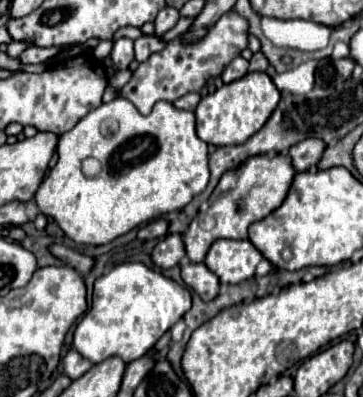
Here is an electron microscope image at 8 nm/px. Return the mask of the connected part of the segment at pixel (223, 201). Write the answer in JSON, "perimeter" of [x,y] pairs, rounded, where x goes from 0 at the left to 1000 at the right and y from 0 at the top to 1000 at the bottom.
{"perimeter":[[[766,388],[755,398],[700,393],[683,398],[672,413],[661,413],[656,423],[623,433],[573,504],[567,539],[590,549],[590,569],[579,579],[562,579],[551,569],[551,549],[529,554],[518,584],[507,589],[512,645],[529,660],[562,660],[584,610],[606,599],[678,599],[678,579],[694,559],[733,549],[749,529],[760,529],[782,509],[810,438],[815,433],[799,418],[799,398],[788,388]]]}

